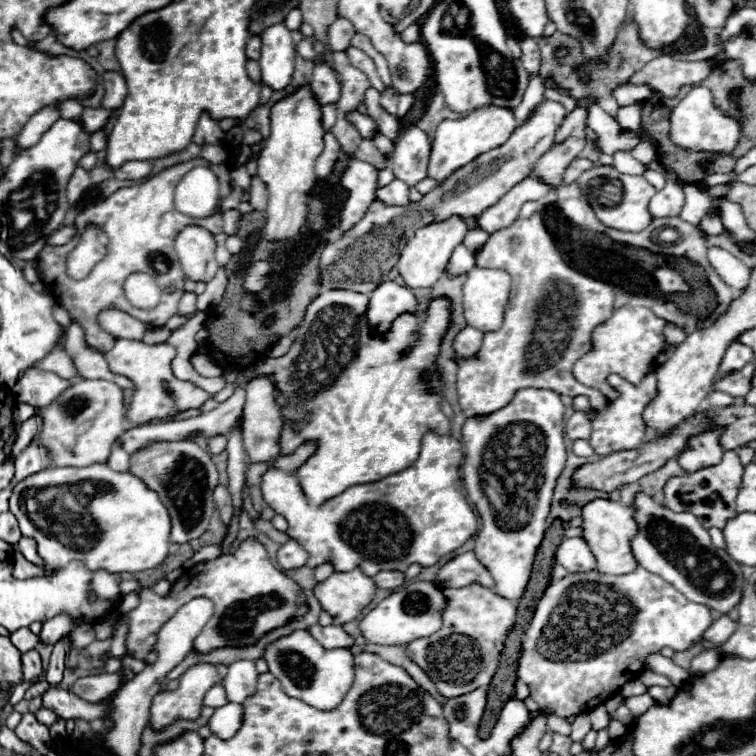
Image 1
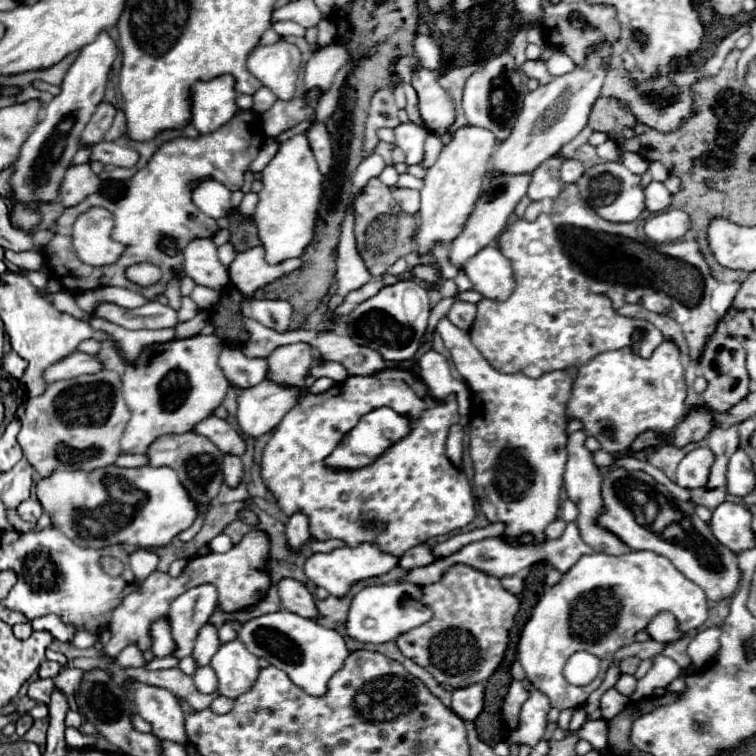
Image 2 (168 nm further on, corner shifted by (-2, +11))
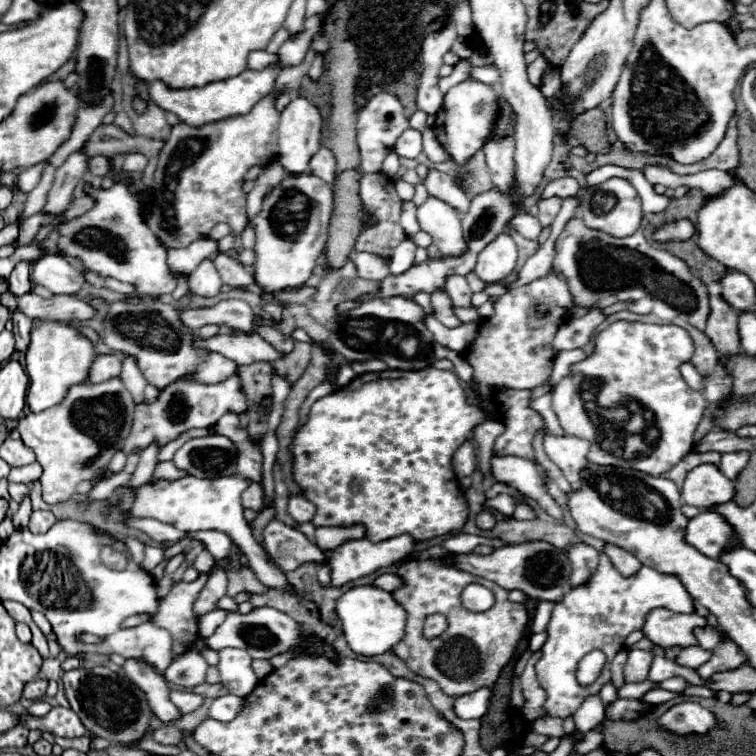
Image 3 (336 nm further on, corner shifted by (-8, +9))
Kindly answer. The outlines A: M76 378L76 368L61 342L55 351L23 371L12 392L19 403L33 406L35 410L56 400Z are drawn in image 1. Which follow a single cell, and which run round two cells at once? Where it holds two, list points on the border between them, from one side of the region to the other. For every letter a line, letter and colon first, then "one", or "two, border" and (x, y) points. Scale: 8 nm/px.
A: two, border (33, 367), (54, 371), (61, 377), (73, 380)

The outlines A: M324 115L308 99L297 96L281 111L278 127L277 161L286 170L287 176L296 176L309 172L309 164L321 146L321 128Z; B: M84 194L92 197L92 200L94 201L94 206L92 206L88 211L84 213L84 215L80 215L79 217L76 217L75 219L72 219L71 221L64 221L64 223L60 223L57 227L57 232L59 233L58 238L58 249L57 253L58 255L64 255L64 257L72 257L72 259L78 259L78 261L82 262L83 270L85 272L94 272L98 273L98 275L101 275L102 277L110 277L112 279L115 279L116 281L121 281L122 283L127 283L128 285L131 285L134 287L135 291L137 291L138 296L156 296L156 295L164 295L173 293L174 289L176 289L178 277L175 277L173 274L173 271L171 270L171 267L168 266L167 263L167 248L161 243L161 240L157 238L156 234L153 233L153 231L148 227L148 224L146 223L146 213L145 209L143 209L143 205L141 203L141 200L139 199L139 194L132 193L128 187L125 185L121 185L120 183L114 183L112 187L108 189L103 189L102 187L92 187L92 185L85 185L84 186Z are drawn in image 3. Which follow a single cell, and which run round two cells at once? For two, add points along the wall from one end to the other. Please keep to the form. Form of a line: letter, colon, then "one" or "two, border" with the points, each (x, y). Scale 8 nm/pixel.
A: one
B: one

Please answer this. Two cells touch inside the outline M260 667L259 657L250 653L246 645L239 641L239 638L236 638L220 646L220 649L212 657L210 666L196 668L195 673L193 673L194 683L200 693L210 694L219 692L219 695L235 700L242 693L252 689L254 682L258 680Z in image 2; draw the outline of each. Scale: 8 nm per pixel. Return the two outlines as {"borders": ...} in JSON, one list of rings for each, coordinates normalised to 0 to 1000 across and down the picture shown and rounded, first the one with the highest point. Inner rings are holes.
{"borders":[[[[316,844],[292,853],[276,882],[288,894],[290,919],[310,926],[333,911],[345,886],[343,869],[331,864]]],[[[276,881],[261,882],[255,890],[259,911],[265,917],[278,918],[288,913],[288,894],[284,894],[284,888]]]]}

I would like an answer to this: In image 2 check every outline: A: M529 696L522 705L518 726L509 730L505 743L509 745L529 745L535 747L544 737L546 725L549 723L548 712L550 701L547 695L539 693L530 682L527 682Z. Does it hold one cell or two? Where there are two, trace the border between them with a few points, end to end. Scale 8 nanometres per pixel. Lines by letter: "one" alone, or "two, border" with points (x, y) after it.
A: one

